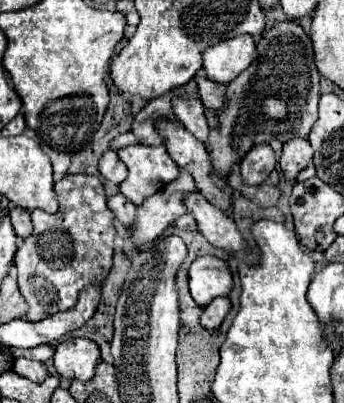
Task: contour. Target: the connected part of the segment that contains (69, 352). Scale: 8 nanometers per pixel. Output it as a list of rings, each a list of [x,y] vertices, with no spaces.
[[[67,339],[55,349],[55,369],[61,377],[89,381],[99,365],[99,347],[91,339]]]

